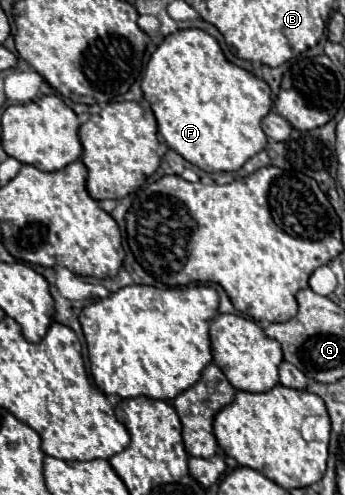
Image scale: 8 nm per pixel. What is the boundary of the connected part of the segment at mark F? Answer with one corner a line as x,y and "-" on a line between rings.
179,30
169,34
151,54
143,80
143,98
149,102
155,118
159,136
165,144
181,154
193,166
205,172
233,172
239,170
251,156
261,152
267,144
267,136
261,130
261,120
269,114
271,90
267,82
255,78
251,72
225,60
217,40
203,30

